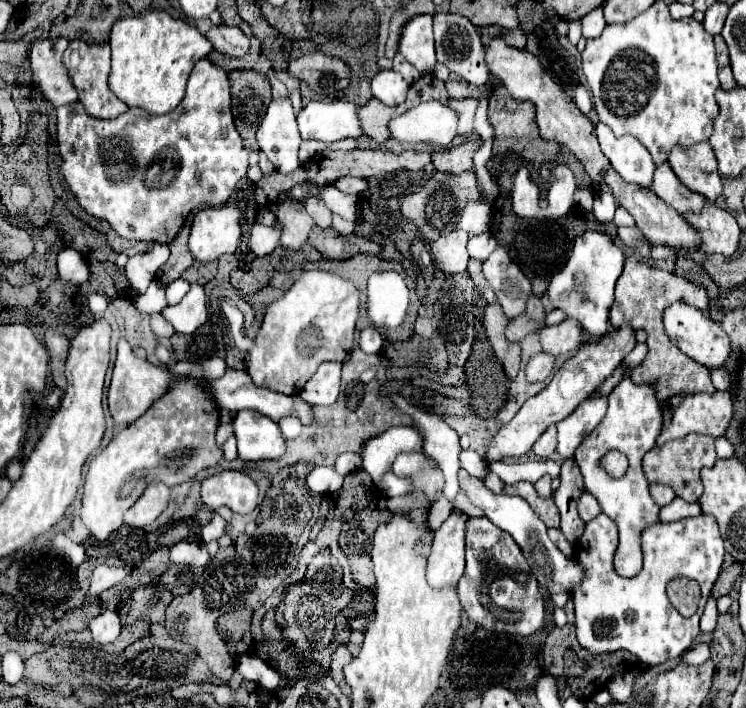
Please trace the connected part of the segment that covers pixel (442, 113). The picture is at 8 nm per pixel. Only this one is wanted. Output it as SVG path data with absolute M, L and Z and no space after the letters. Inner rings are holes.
M430 100L388 122L390 136L400 142L430 142L448 146L456 136L456 114L448 106Z

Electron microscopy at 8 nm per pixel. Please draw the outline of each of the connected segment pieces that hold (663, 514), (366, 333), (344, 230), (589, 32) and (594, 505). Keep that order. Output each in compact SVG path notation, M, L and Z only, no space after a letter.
M674 498L670 504L660 508L660 522L676 522L676 520L684 520L684 518L692 518L698 516L702 510L698 504L690 504L682 498Z
M366 328L358 336L358 348L366 354L378 354L382 350L382 344L384 340L376 328Z
M334 216L334 218L332 218L332 228L334 228L338 234L342 234L342 236L350 236L352 230L354 230L354 224L342 220L340 216Z
M594 8L592 12L588 12L582 18L582 36L584 38L592 38L592 36L596 38L604 30L604 26L606 26L606 20L602 16L602 10L600 8Z
M582 494L580 500L578 500L578 512L580 512L580 518L584 522L588 522L590 518L596 518L600 514L600 504L598 500L592 496L592 494Z

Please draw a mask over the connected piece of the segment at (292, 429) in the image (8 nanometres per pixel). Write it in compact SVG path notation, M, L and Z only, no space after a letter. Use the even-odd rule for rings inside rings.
M292 412L292 414L288 414L288 416L284 416L284 418L280 418L278 426L282 428L282 436L284 436L286 440L296 438L296 436L300 434L300 428L302 428L300 418L298 418L294 412Z

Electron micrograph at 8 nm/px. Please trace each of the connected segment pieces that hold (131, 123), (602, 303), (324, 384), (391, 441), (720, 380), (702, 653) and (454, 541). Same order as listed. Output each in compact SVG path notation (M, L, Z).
M202 58L192 68L184 100L170 114L156 116L142 108L130 108L118 118L100 120L88 116L80 102L60 106L56 112L56 136L64 182L74 192L78 204L88 214L106 220L118 236L170 244L194 208L226 204L238 180L246 174L248 152L234 126L230 102L230 80L226 70Z
M588 230L576 238L566 266L552 278L546 294L556 308L564 310L570 318L580 320L586 332L606 332L610 328L608 310L614 298L614 284L622 274L622 266L624 254L614 240L608 234Z
M342 362L320 364L316 374L306 382L300 396L312 406L334 404L338 398L338 388L340 388L340 368L342 368Z
M390 428L366 442L362 464L376 484L400 452L422 452L422 440L414 428Z
M714 370L712 372L712 382L714 382L714 388L716 390L730 390L730 372L726 372L726 370Z
M696 644L694 648L690 648L686 654L684 654L684 662L688 664L702 664L710 658L710 648L708 644Z
M454 508L440 530L436 530L426 570L428 582L432 582L432 586L456 586L464 574L464 542L468 520L470 516L464 510Z

